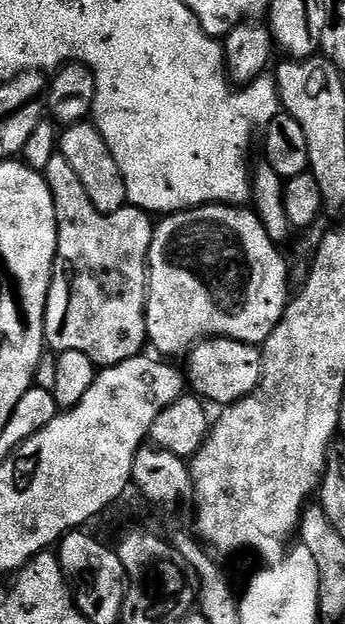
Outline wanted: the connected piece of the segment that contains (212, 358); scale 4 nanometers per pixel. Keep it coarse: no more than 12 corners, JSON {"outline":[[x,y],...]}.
{"outline":[[199,340],[187,382],[209,404],[231,405],[260,384],[259,346]]}

